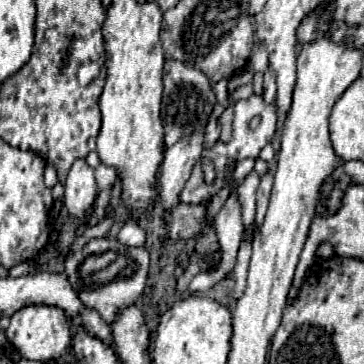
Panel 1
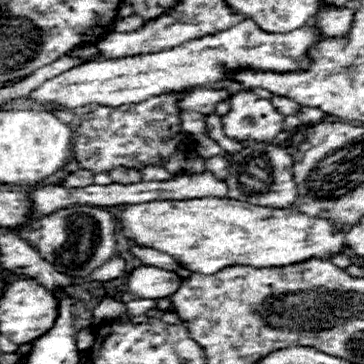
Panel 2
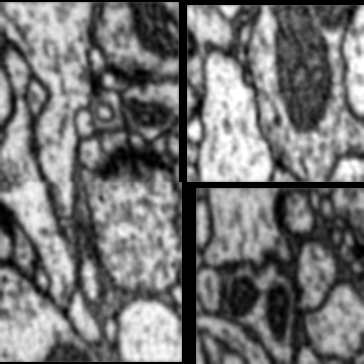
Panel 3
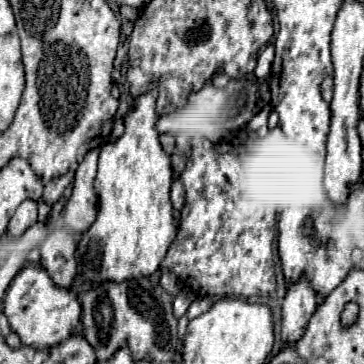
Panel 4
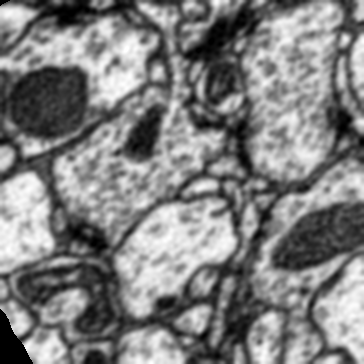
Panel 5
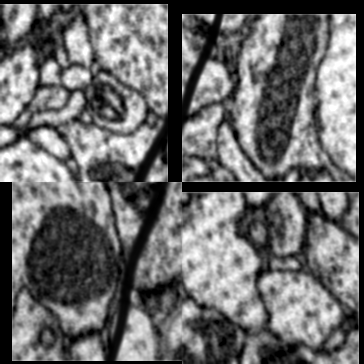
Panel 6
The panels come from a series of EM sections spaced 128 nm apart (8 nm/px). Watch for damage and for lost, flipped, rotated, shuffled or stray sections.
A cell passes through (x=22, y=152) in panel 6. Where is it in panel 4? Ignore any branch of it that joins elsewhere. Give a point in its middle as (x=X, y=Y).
(x=306, y=1)

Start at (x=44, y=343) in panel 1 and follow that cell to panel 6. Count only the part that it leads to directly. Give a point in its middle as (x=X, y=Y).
(x=301, y=311)

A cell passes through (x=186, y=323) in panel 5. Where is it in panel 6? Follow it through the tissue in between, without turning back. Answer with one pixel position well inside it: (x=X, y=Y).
(x=286, y=216)

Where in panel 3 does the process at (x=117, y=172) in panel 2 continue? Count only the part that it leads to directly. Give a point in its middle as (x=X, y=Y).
(x=201, y=235)

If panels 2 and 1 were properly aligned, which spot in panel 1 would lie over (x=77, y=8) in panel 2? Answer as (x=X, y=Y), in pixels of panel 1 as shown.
(x=344, y=303)

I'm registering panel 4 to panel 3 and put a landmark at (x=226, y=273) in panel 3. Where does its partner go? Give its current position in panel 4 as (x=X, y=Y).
(x=151, y=268)

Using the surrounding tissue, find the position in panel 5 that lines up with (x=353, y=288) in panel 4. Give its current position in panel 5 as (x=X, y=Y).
(x=1, y=92)

